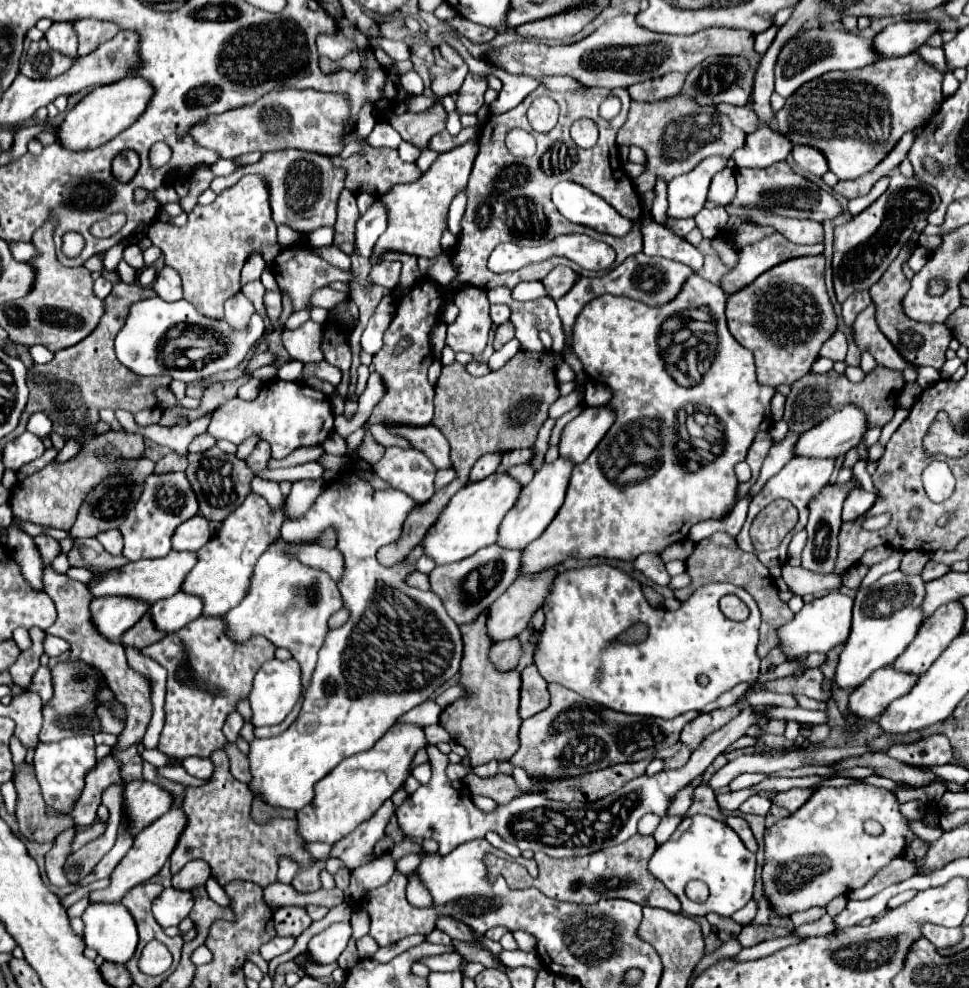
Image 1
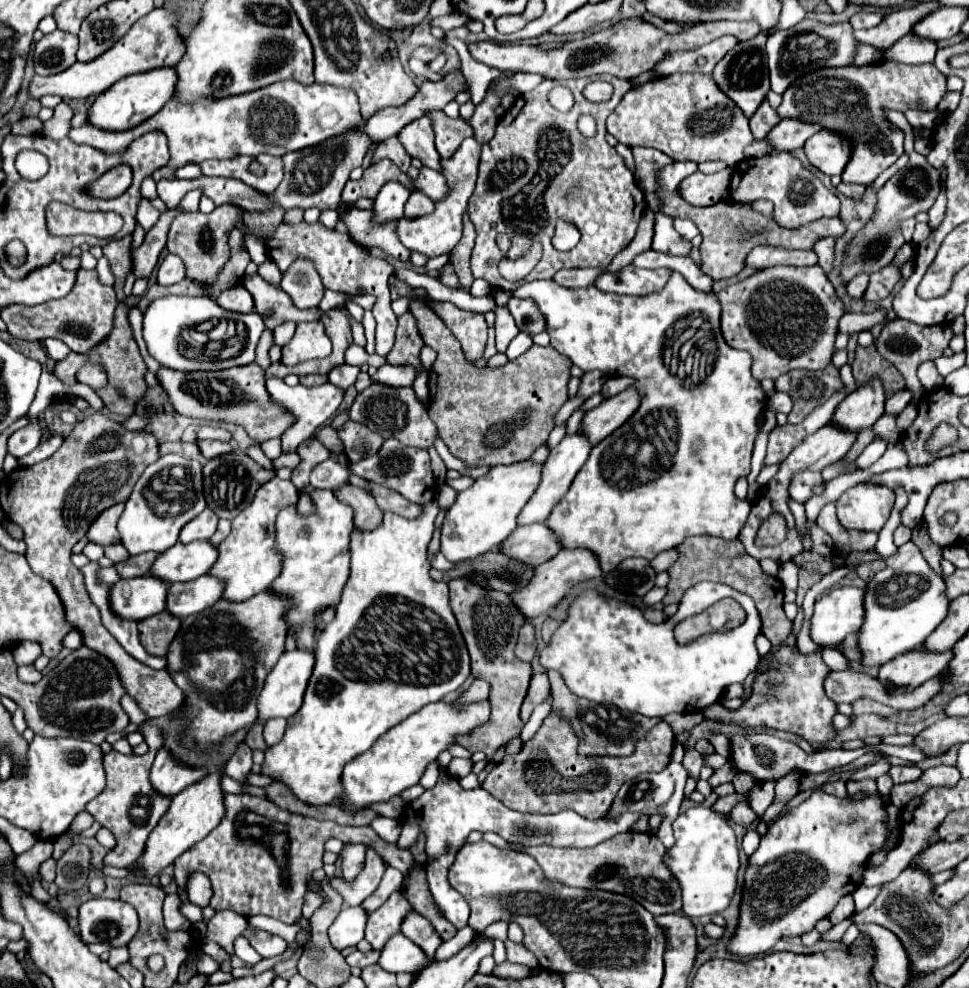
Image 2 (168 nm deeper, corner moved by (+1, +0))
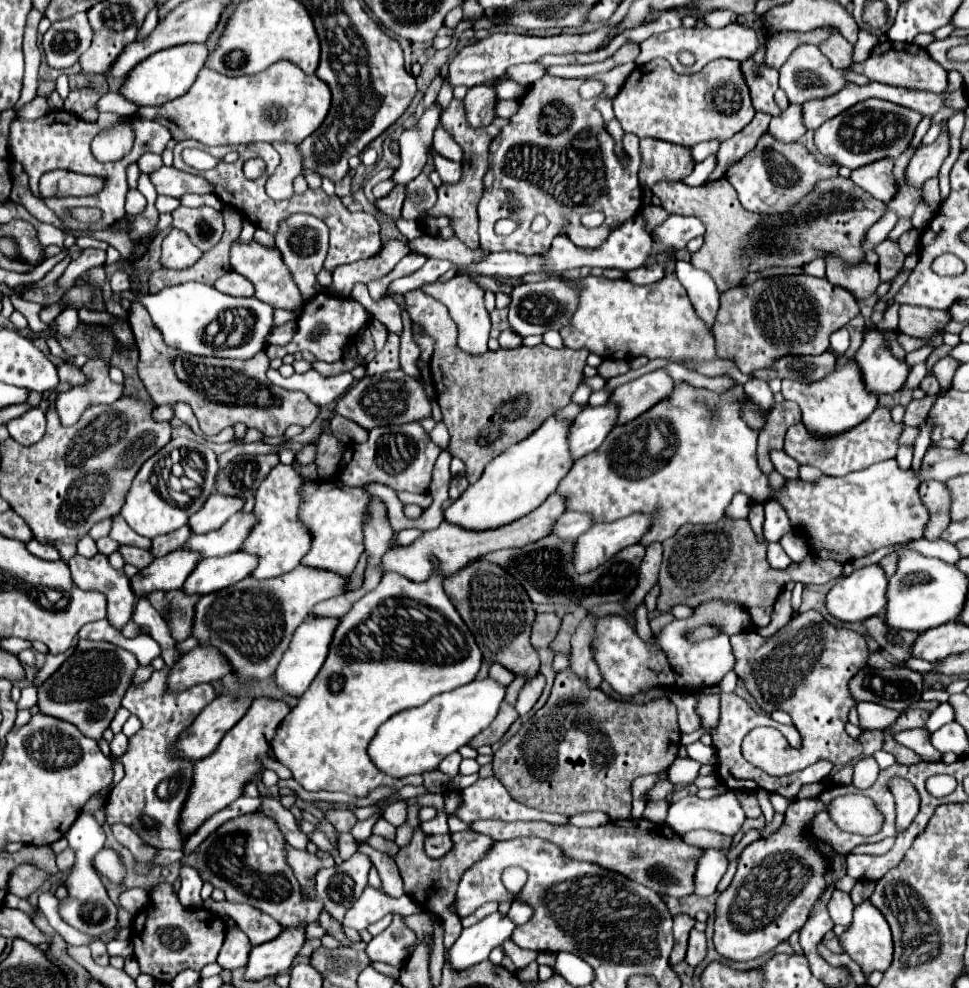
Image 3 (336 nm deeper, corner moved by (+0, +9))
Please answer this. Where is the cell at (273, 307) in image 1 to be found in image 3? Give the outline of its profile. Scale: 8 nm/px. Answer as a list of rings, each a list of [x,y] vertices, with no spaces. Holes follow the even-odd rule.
[[[234,240],[232,248],[230,248],[230,262],[232,262],[234,272],[246,276],[256,286],[256,298],[260,298],[262,302],[268,302],[272,308],[282,308],[282,310],[302,308],[302,304],[304,304],[302,294],[298,292],[298,286],[294,284],[284,260],[282,260],[282,254],[276,248],[268,248],[264,244],[258,244],[256,240],[252,240],[252,242]]]

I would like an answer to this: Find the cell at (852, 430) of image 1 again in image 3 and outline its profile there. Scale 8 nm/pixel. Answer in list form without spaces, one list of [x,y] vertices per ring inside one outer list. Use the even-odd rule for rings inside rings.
[[[872,330],[864,336],[864,344],[856,354],[856,362],[862,368],[866,388],[878,394],[892,394],[900,390],[910,374],[908,362],[898,360],[890,352],[886,336],[878,330]]]

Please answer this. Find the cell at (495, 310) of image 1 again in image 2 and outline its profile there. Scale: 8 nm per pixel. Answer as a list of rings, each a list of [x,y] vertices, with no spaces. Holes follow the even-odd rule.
[[[511,297],[507,301],[507,309],[511,311],[519,331],[523,331],[527,335],[537,335],[537,333],[541,333],[545,329],[545,317],[531,299]]]

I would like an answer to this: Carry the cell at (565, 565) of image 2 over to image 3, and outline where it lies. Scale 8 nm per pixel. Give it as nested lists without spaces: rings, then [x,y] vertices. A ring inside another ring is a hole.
[[[630,514],[616,522],[594,524],[576,542],[574,568],[576,572],[590,572],[610,560],[626,546],[640,542],[640,538],[654,524],[652,514]]]

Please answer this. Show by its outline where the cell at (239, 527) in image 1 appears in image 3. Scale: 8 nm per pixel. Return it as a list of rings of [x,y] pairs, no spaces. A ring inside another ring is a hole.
[[[278,464],[268,478],[260,484],[256,492],[256,508],[254,514],[260,518],[250,536],[244,542],[244,552],[252,552],[260,558],[258,568],[254,570],[254,578],[274,578],[284,572],[290,572],[296,568],[308,552],[308,540],[310,532],[306,532],[306,526],[298,520],[298,504],[302,504],[302,484],[310,480],[306,476],[300,476],[294,466]]]

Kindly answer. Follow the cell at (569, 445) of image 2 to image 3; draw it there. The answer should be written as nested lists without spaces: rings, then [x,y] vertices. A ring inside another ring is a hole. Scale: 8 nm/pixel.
[[[606,402],[602,406],[586,406],[572,424],[570,432],[572,458],[580,458],[594,452],[612,432],[616,420],[618,406],[614,402]]]

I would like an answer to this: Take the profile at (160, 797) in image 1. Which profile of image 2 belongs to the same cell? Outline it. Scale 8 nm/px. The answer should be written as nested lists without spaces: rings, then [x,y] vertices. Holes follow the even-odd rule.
[[[161,749],[157,753],[149,773],[149,781],[153,789],[157,789],[157,793],[169,799],[181,793],[185,787],[201,781],[203,777],[205,777],[203,769],[189,769],[181,763],[175,763],[167,749]]]

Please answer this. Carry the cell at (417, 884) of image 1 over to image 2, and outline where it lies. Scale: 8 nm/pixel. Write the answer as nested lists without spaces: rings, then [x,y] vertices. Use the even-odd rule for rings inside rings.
[[[223,793],[223,803],[225,817],[221,823],[173,863],[173,879],[177,887],[183,887],[185,875],[191,871],[203,871],[209,877],[213,885],[209,907],[215,911],[233,909],[241,915],[261,913],[293,925],[297,917],[301,917],[303,899],[309,893],[309,879],[313,871],[323,867],[321,857],[329,837],[337,837],[343,843],[351,841],[373,847],[387,865],[399,869],[405,877],[419,867],[409,849],[397,849],[395,845],[385,843],[371,827],[349,827],[333,821],[301,817],[275,807],[267,799],[247,793]]]

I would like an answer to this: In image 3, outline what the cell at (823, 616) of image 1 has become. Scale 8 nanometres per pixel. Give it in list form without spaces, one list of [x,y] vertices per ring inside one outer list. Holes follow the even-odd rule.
[[[870,564],[854,570],[848,578],[842,578],[826,596],[826,606],[832,616],[842,622],[862,622],[886,608],[886,584],[888,576],[880,564]]]

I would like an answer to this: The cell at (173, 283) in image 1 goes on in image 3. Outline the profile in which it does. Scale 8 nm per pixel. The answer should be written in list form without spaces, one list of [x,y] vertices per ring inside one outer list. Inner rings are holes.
[[[172,228],[162,242],[162,264],[166,268],[190,268],[196,260],[200,260],[200,256],[202,252],[182,230]]]

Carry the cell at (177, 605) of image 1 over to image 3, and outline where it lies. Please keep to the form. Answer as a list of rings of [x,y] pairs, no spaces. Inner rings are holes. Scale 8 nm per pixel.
[[[234,552],[230,556],[216,556],[214,560],[200,560],[198,568],[184,582],[186,594],[210,594],[238,580],[250,576],[258,564],[258,556],[248,552]]]

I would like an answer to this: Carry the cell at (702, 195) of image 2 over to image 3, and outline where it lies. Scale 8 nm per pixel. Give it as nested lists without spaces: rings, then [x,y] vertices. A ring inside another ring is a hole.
[[[642,138],[640,140],[642,166],[640,166],[640,184],[652,188],[660,180],[682,180],[694,168],[690,148],[678,144]]]

